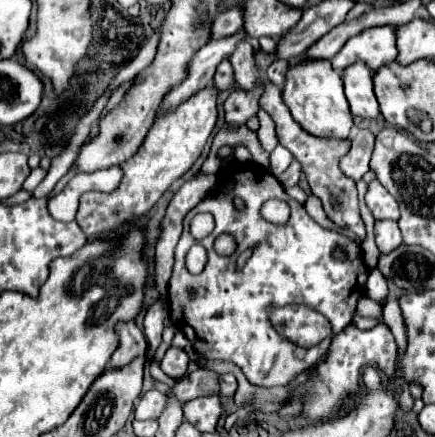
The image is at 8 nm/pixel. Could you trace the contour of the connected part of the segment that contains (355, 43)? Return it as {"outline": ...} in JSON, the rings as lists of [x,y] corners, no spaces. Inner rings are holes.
{"outline":[[[381,25],[365,29],[363,33],[351,37],[347,45],[333,57],[331,65],[337,73],[341,73],[347,65],[355,61],[365,61],[373,71],[381,65],[395,61],[397,45],[395,45],[395,27]]]}

